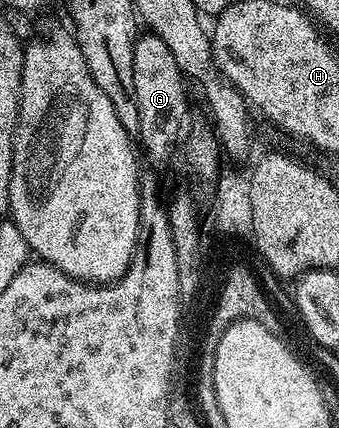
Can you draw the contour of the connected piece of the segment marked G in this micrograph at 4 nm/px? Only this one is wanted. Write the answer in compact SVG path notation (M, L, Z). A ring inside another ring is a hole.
M150 31L144 34L144 37L143 34L136 36L133 51L133 87L137 95L139 116L137 139L145 157L147 152L147 157L153 164L163 165L170 159L171 152L175 149L175 140L183 129L183 120L187 117L188 82L173 51L165 47L165 39Z

